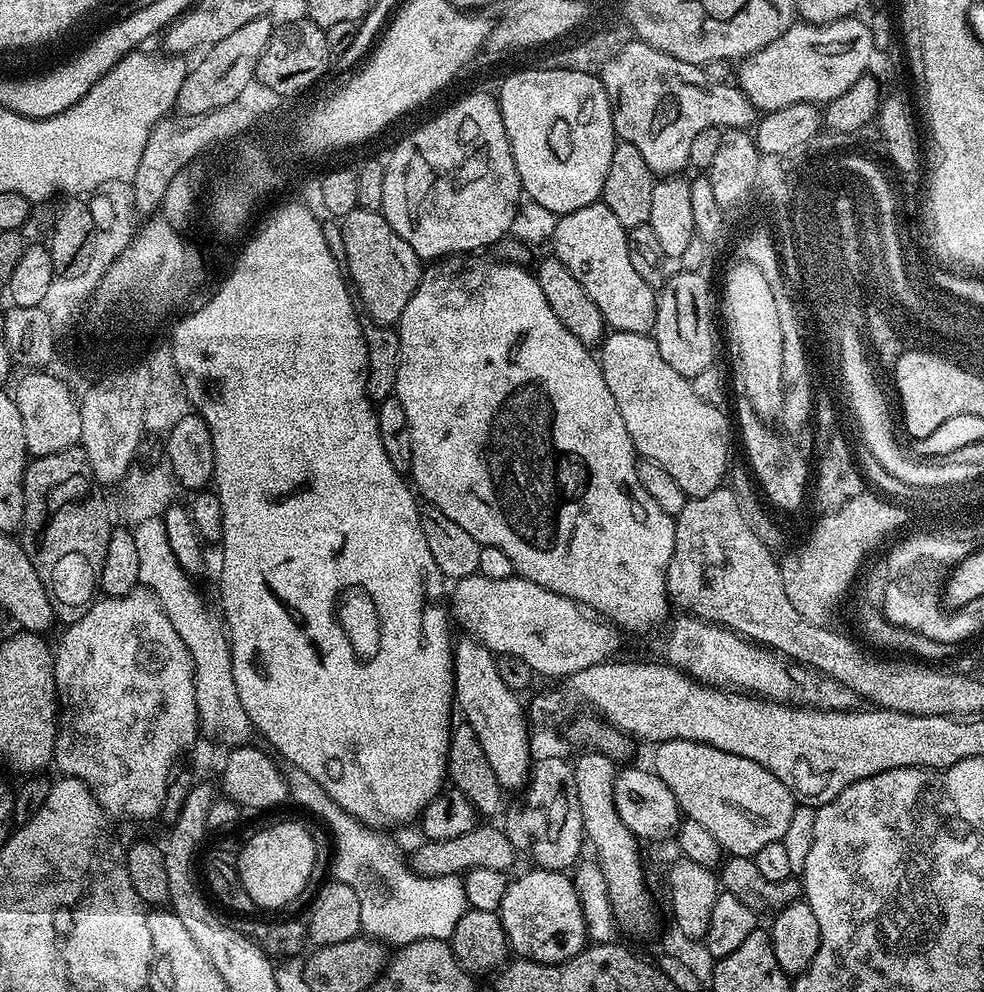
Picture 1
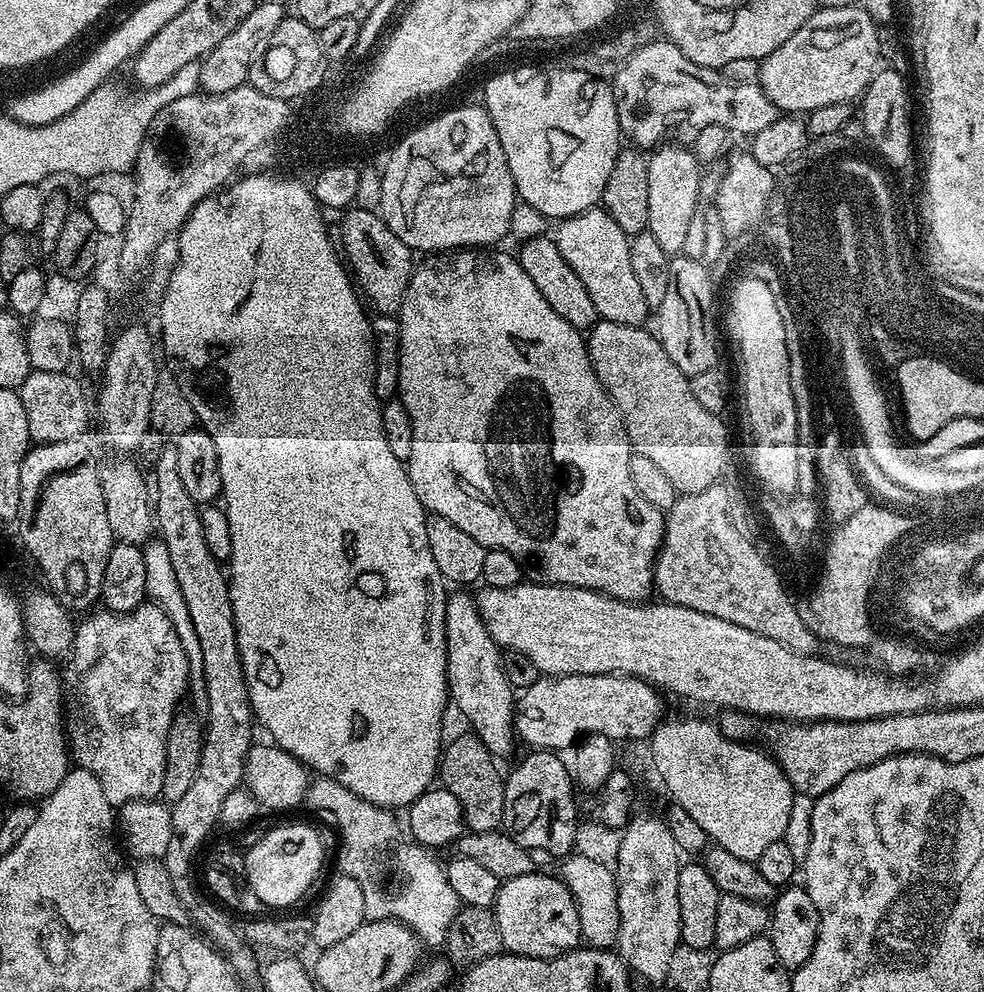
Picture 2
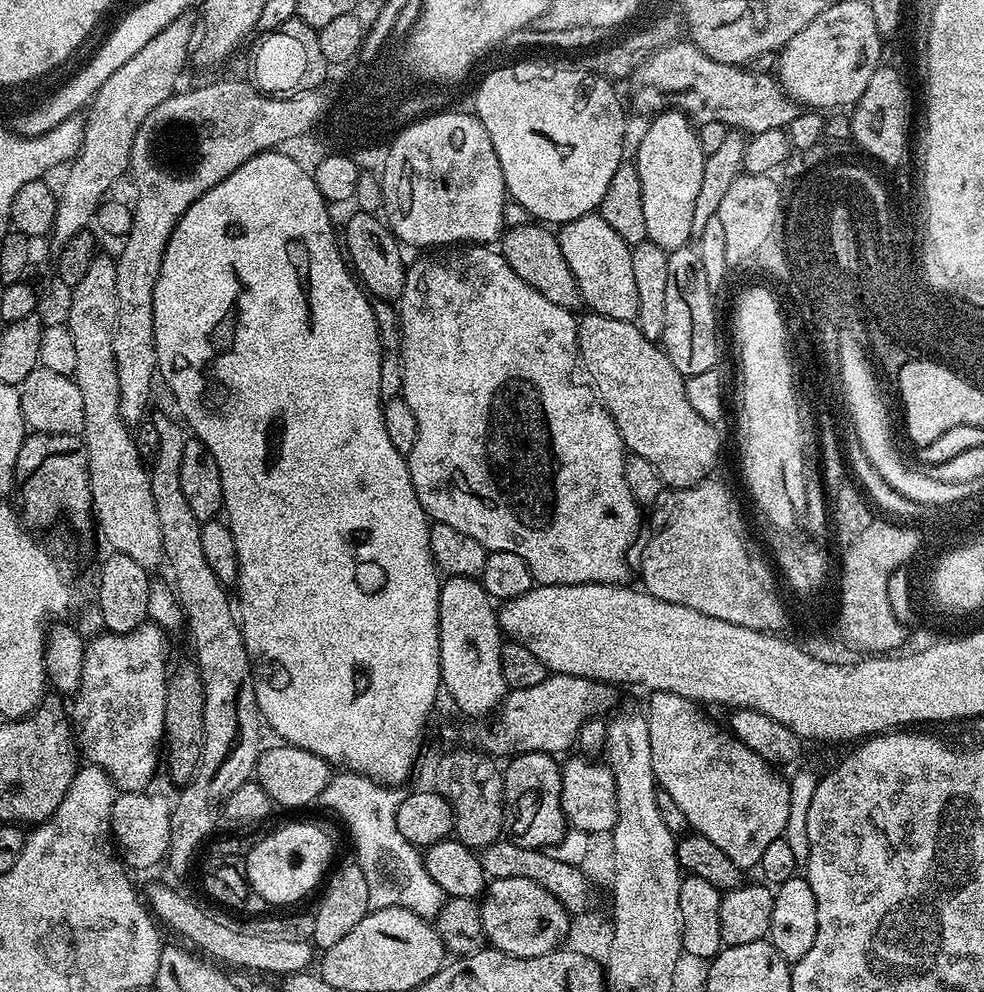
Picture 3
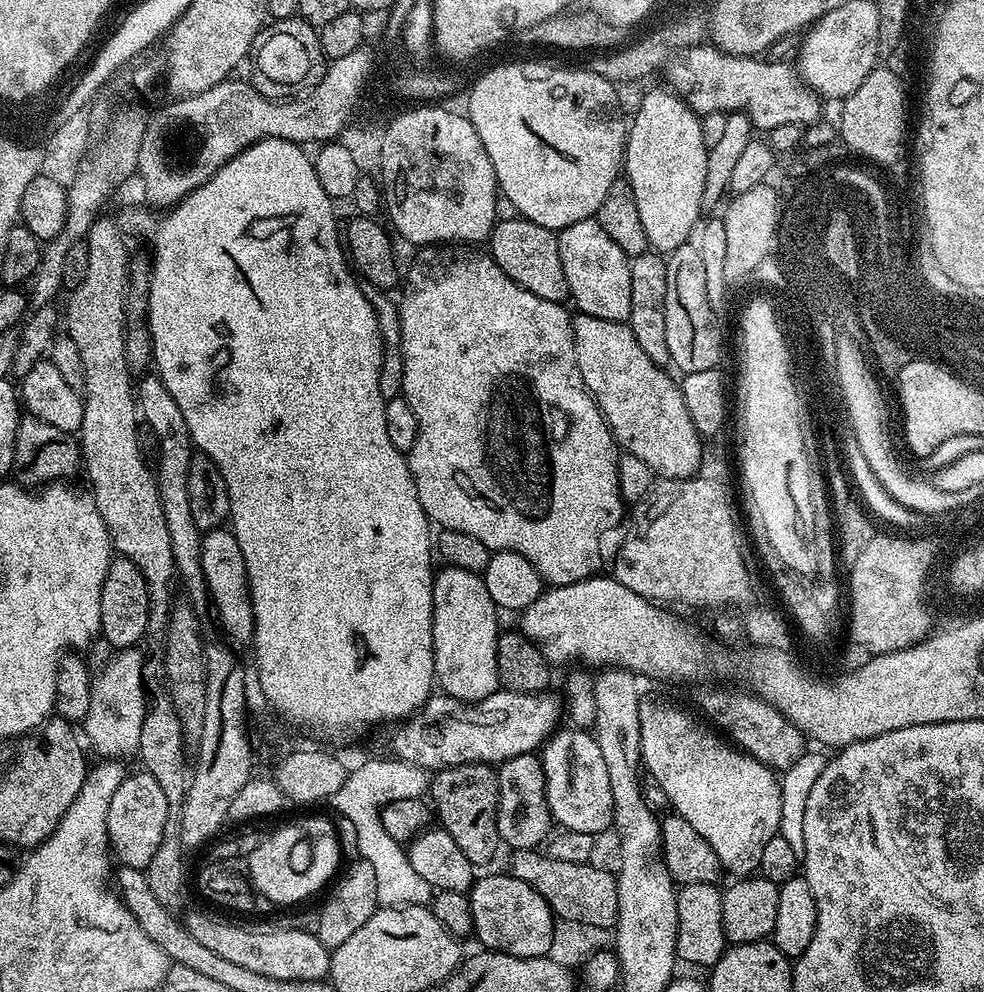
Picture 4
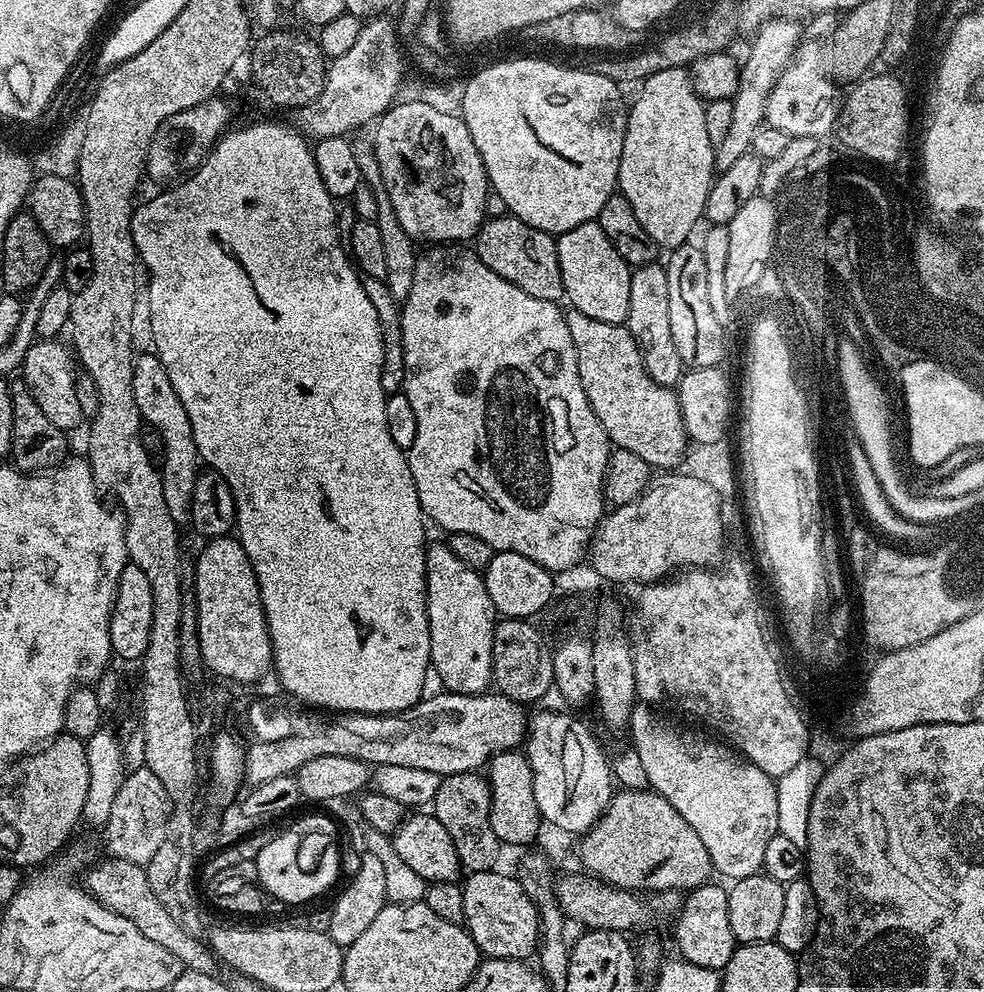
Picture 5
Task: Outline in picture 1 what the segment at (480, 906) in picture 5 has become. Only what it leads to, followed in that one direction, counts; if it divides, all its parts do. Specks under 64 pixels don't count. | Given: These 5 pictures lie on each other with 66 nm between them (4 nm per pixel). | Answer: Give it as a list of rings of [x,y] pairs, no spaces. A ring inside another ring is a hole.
[[[533,867],[531,871],[509,883],[499,910],[500,921],[508,935],[508,943],[517,957],[536,960],[539,964],[565,964],[567,960],[584,951],[590,940],[573,877],[564,872],[551,872],[545,868]]]

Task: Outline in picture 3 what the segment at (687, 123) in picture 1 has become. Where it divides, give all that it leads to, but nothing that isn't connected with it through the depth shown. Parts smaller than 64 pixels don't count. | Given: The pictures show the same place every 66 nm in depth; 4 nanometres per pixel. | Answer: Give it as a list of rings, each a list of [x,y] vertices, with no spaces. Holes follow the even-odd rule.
[[[673,42],[658,49],[647,60],[637,66],[630,77],[632,100],[648,114],[659,114],[669,106],[679,110],[697,125],[722,120],[730,130],[739,130],[744,134],[755,134],[762,130],[775,128],[787,129],[788,124],[798,114],[796,101],[791,100],[780,86],[775,75],[767,76],[764,72],[744,72],[743,67],[712,61],[691,42]]]

